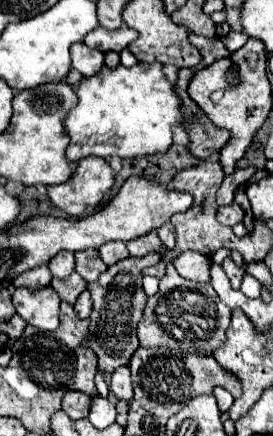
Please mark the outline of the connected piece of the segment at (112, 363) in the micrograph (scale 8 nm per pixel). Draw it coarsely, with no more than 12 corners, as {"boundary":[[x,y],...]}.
{"boundary":[[157,252],[109,266],[93,298],[89,346],[111,374],[139,348],[141,270]]}

